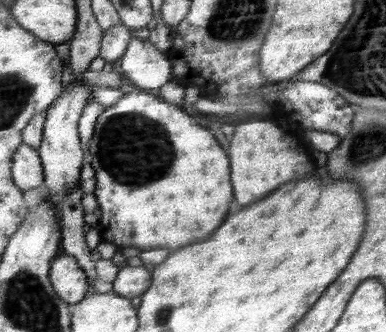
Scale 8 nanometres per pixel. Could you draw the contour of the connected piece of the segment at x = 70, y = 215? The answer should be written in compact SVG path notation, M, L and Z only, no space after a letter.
M80 180L76 192L60 204L64 225L63 253L78 258L81 266L89 273L90 283L92 283L89 293L95 293L93 284L98 277L98 261L92 259L92 251L87 241L84 197L86 197L86 191Z

